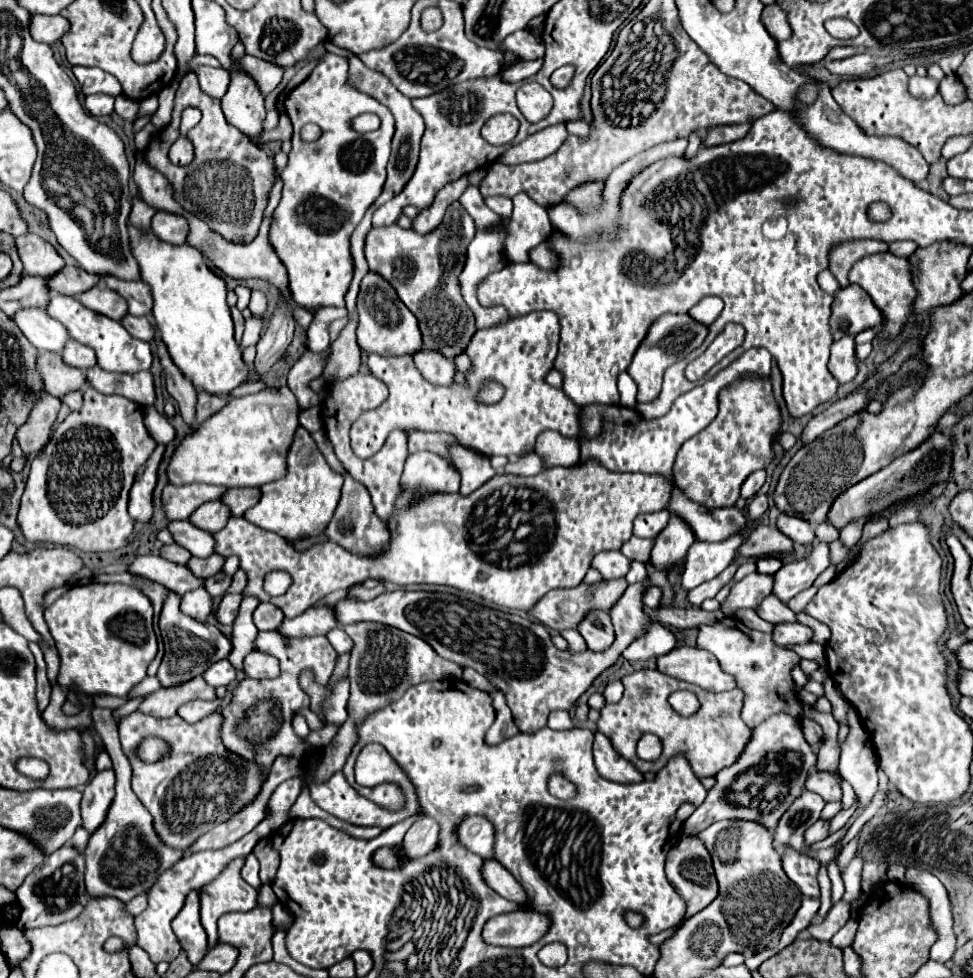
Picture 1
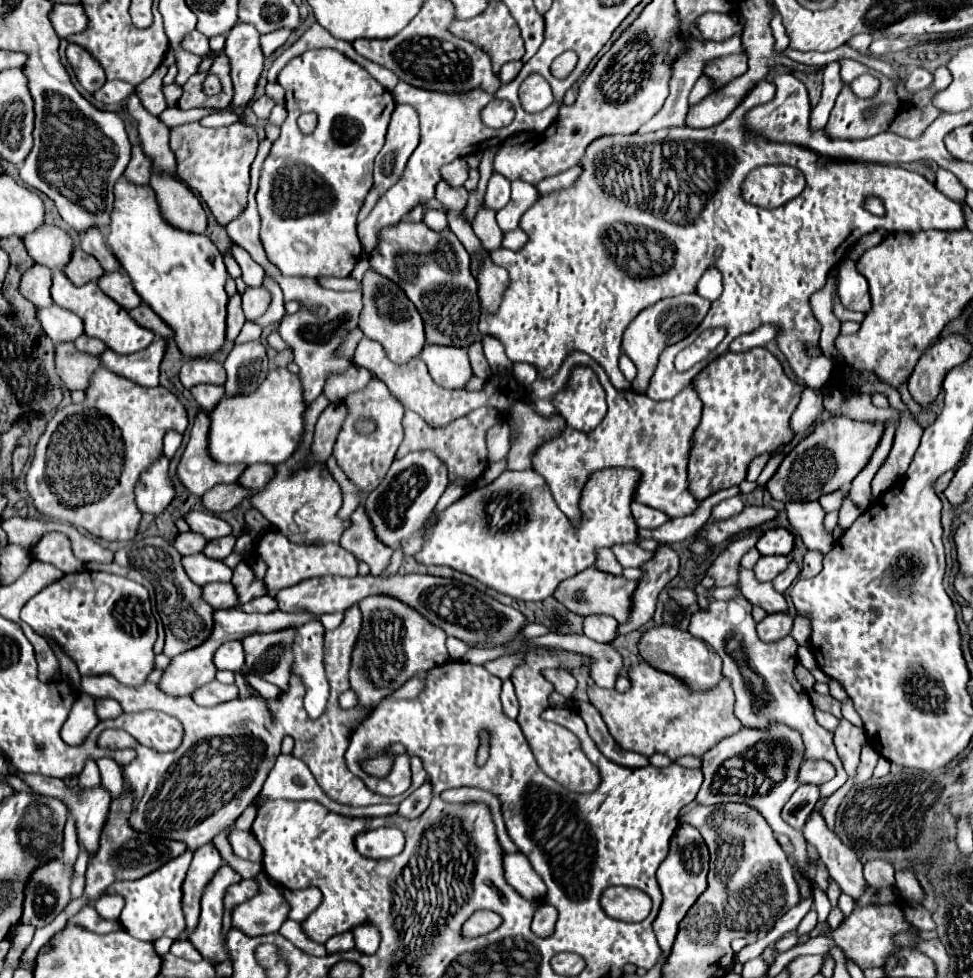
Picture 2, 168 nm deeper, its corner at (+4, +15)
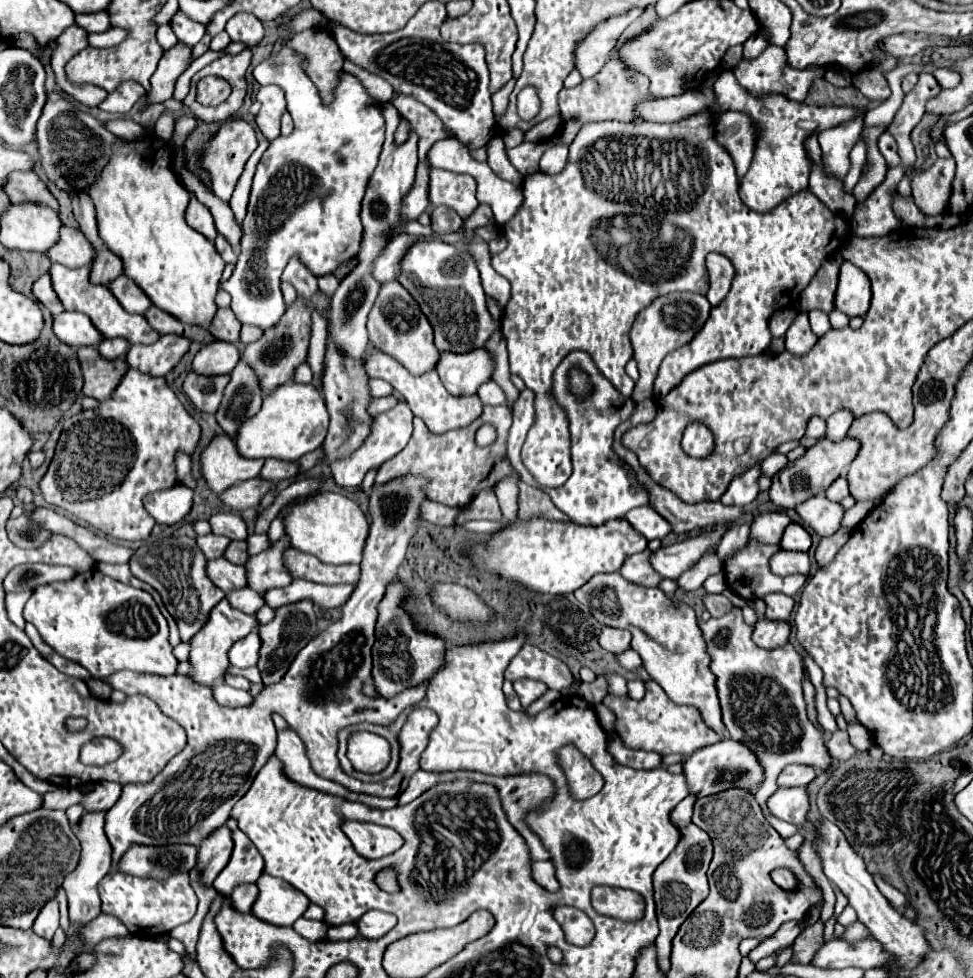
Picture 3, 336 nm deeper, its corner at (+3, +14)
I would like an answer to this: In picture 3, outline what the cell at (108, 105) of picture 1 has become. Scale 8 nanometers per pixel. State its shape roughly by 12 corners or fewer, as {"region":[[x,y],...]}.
{"region":[[123,82],[99,104],[105,112],[129,112],[145,96],[139,82]]}

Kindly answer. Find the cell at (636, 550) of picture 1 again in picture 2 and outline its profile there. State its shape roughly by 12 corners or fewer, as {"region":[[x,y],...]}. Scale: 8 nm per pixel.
{"region":[[738,485],[704,499],[690,517],[670,519],[654,533],[640,529],[640,539],[658,543],[692,537],[720,499],[740,493]]}

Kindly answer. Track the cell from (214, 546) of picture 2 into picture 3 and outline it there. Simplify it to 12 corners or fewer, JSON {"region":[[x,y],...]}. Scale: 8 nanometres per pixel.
{"region":[[245,540],[227,546],[223,558],[233,564],[245,564]]}

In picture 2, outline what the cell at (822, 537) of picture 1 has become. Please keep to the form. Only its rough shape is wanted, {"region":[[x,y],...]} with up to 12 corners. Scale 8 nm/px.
{"region":[[844,491],[820,497],[824,511],[836,511],[842,505]]}

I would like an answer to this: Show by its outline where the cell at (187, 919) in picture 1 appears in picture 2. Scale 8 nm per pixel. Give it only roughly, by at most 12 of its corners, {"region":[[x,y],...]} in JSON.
{"region":[[214,843],[194,851],[184,879],[186,929],[200,917],[204,887],[222,865]]}

